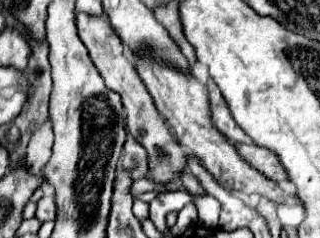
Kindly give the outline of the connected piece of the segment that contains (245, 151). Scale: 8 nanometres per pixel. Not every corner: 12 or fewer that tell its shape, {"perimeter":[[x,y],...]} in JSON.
{"perimeter":[[239,145],[241,155],[253,169],[277,183],[287,179],[271,151],[257,145]]}

